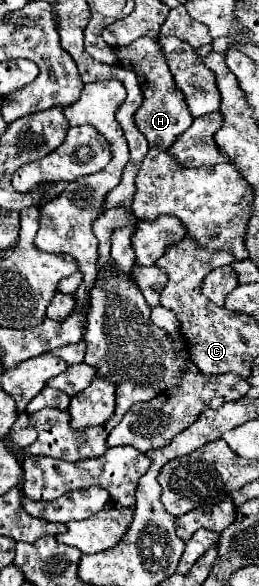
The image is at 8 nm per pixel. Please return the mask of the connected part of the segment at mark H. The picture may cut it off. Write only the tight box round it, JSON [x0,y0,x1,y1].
[115,38,193,150]

